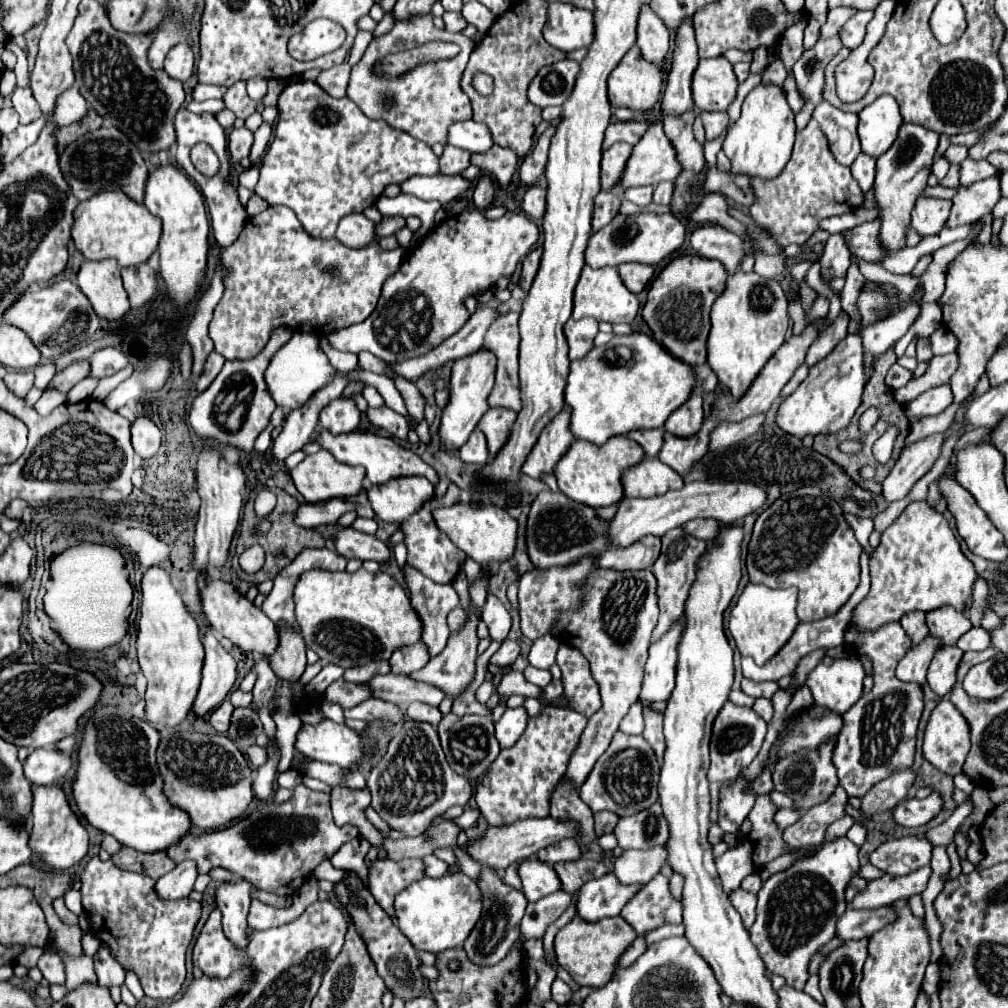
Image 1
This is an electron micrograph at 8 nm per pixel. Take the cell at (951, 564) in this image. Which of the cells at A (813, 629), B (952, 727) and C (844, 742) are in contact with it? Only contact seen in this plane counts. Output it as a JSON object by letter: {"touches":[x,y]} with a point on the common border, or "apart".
{"A":{"touches":[867,591]},"B":"apart","C":{"touches":[872,629]}}

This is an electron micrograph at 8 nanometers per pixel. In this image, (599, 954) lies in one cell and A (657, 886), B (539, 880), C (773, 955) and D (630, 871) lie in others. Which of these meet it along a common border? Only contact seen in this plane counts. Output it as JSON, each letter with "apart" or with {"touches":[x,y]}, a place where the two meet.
{"A":{"touches":[629,924]},"B":"apart","C":"apart","D":"apart"}

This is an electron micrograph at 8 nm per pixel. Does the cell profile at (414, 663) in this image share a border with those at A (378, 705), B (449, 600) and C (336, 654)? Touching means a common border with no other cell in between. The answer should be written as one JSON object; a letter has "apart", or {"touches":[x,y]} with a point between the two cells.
{"A":"apart","B":{"touches":[426,648]},"C":{"touches":[401,647]}}

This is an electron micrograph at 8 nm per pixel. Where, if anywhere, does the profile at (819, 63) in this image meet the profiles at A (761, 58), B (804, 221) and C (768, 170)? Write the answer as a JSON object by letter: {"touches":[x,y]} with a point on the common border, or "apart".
{"A":"apart","B":{"touches":[803,128]},"C":{"touches":[795,124]}}

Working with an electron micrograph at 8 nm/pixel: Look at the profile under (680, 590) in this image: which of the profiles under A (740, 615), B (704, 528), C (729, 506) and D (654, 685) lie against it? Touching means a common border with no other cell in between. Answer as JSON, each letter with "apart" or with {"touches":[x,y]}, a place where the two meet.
{"A":"apart","B":{"touches":[693,535]},"C":{"touches":[670,530]},"D":{"touches":[667,631]}}

